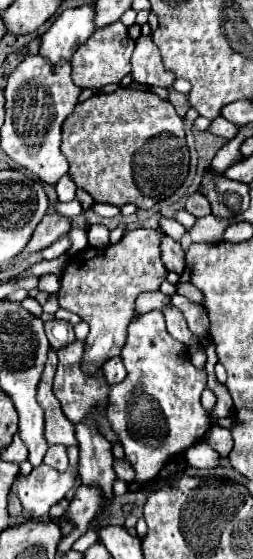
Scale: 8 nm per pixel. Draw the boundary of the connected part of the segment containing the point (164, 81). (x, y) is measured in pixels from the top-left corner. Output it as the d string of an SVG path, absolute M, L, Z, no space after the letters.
M146 35L136 41L136 49L132 55L132 79L136 83L152 87L170 87L176 81L176 75L164 69L160 51Z

